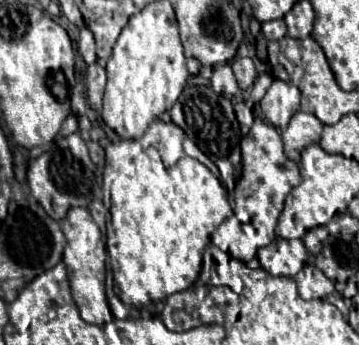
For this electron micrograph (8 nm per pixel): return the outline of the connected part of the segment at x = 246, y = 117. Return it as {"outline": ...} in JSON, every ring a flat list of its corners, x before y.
{"outline":[[238,103,238,105,236,105,236,117,238,117,238,121,240,121,240,129,242,129,242,133,246,135,246,133,250,131,250,127,252,127,252,121,254,121,252,111,250,111,244,103]]}

